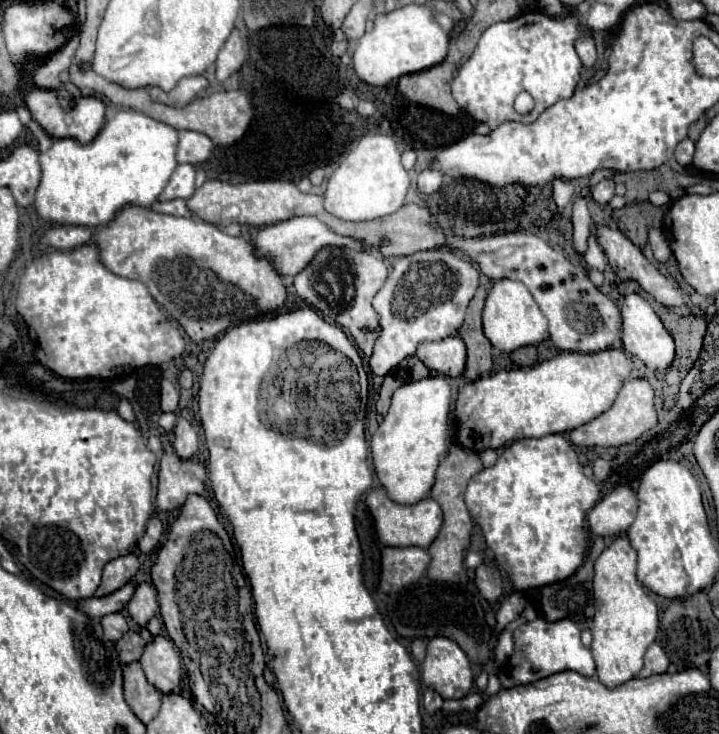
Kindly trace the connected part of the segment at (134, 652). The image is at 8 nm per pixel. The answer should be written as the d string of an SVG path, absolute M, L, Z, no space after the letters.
M127 631L119 641L117 641L117 653L119 653L119 659L123 663L133 663L133 661L139 661L143 651L145 651L145 641L143 637L137 633L137 631Z

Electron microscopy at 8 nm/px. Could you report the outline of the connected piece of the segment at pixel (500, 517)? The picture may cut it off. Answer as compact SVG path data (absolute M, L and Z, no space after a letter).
M545 435L541 439L521 439L503 449L497 463L473 475L465 489L465 503L471 517L483 529L487 547L495 553L495 563L511 577L511 583L523 591L563 581L579 569L587 547L585 515L599 501L599 485L583 475L583 467L565 435Z

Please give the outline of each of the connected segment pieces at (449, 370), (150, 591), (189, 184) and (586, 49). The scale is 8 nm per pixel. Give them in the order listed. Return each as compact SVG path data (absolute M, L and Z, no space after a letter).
M451 335L441 341L419 343L415 355L435 373L457 377L463 373L463 361L467 357L461 337Z
M141 583L141 585L137 587L133 599L129 601L127 611L129 611L131 619L133 619L139 627L145 627L147 621L149 621L151 617L155 617L157 611L159 611L155 587L149 585L149 583Z
M181 163L173 171L171 181L159 199L187 199L191 193L195 193L195 165Z
M579 37L575 49L577 49L577 53L579 53L581 61L583 61L583 67L591 69L595 65L595 61L597 61L597 49L595 49L593 39L591 37Z

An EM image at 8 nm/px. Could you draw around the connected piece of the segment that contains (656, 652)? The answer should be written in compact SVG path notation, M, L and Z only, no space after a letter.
M653 643L645 653L645 665L643 665L643 669L639 671L637 677L649 677L649 675L665 673L667 665L669 665L669 659L667 659L665 651L657 643Z

